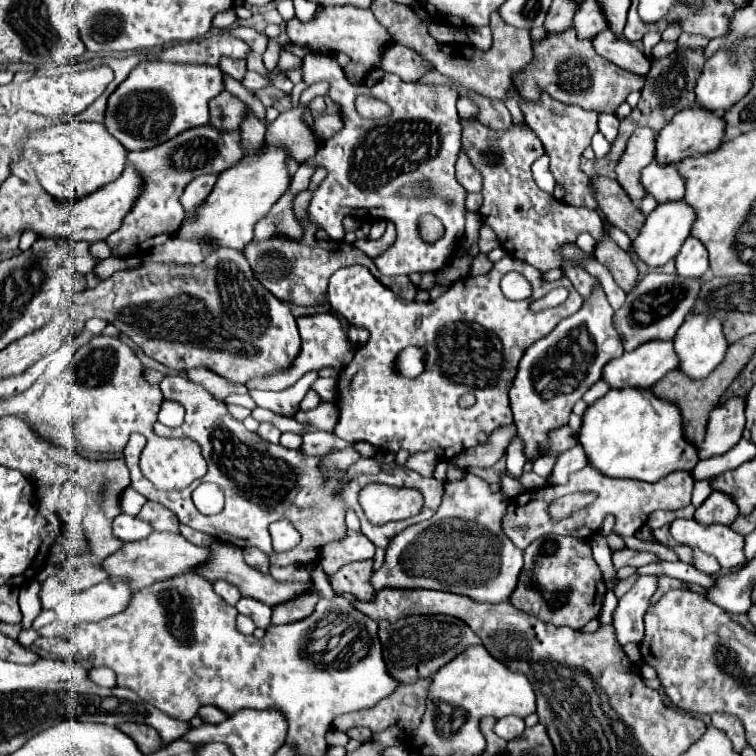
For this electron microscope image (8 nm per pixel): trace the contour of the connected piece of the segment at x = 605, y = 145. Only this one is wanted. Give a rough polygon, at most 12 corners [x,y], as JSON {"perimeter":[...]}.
{"perimeter":[[602,133],[592,139],[596,157],[606,157],[612,143]]}

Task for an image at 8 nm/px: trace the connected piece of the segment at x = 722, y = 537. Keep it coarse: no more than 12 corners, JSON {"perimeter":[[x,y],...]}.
{"perimeter":[[676,519],[676,543],[700,547],[724,569],[746,565],[744,535],[726,525]]}

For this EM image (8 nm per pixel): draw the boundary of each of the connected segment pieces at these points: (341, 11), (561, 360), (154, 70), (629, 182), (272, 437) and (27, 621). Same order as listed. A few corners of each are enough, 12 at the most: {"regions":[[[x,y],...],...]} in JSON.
{"regions":[[[324,7],[288,39],[320,55],[380,67],[390,45],[370,9]],[[598,283],[526,349],[510,407],[528,461],[624,353]],[[142,61],[104,125],[144,151],[210,121],[214,65]],[[638,127],[616,165],[632,201],[646,191],[640,171],[654,161],[656,131]],[[260,423],[256,433],[268,443],[278,443],[280,431],[272,423]],[[40,583],[20,587],[22,627],[32,627],[32,619],[42,611]]]}

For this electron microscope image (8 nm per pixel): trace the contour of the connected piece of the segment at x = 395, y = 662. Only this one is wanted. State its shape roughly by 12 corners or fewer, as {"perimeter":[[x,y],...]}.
{"perimeter":[[450,615],[380,621],[400,683],[434,675],[480,639]]}

